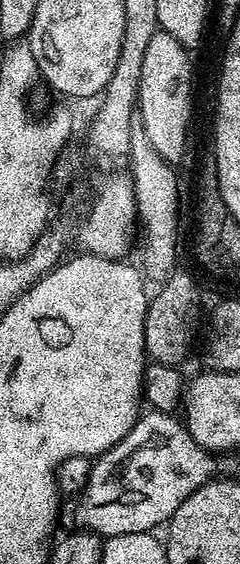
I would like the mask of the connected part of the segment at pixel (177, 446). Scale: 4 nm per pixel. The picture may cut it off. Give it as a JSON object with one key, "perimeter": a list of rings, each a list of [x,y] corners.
{"perimeter":[[[143,412],[132,431],[91,464],[90,478],[74,509],[81,528],[103,539],[157,530],[157,525],[169,522],[188,495],[215,480],[219,458],[200,447],[176,418],[168,413]]]}

